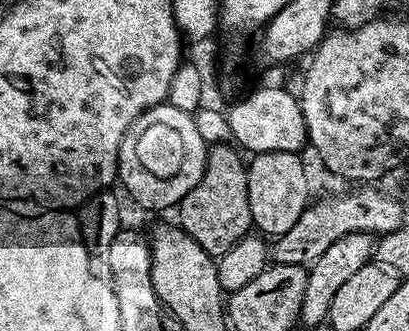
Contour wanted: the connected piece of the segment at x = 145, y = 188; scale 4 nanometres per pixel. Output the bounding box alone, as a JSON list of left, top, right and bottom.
[119,101,209,211]

